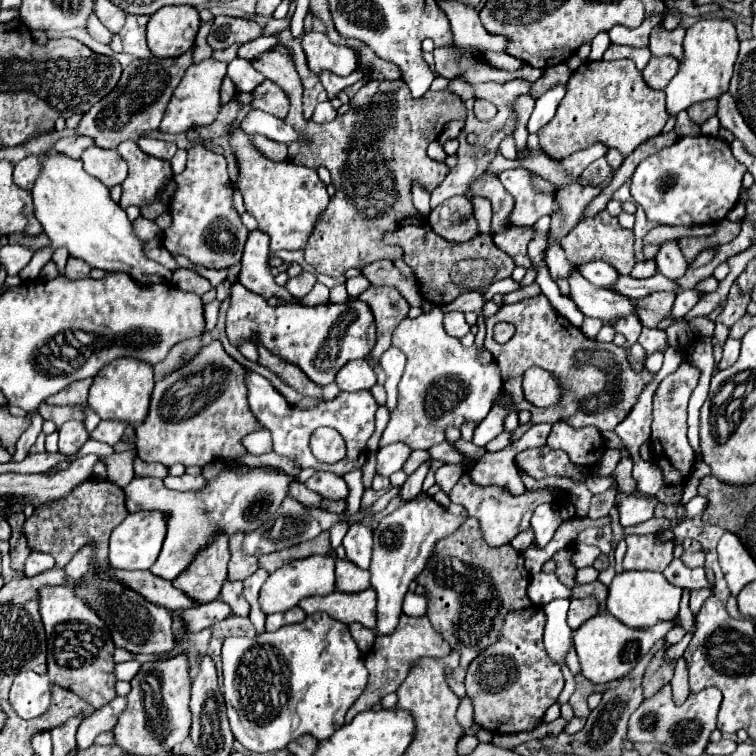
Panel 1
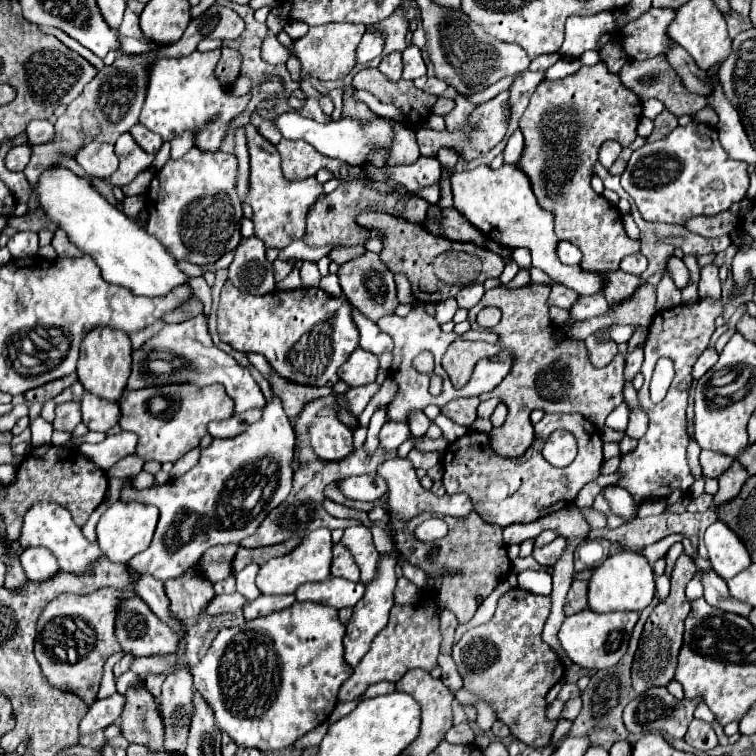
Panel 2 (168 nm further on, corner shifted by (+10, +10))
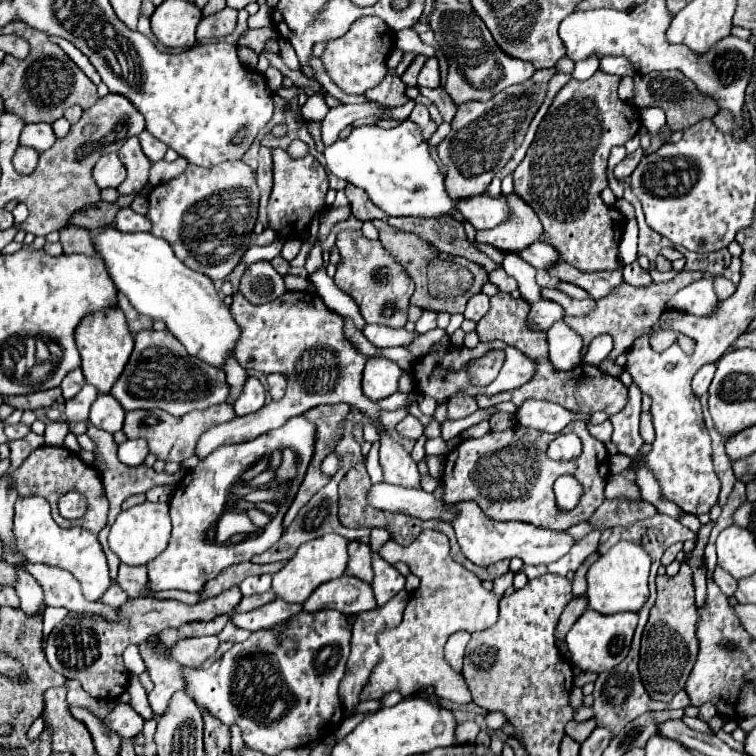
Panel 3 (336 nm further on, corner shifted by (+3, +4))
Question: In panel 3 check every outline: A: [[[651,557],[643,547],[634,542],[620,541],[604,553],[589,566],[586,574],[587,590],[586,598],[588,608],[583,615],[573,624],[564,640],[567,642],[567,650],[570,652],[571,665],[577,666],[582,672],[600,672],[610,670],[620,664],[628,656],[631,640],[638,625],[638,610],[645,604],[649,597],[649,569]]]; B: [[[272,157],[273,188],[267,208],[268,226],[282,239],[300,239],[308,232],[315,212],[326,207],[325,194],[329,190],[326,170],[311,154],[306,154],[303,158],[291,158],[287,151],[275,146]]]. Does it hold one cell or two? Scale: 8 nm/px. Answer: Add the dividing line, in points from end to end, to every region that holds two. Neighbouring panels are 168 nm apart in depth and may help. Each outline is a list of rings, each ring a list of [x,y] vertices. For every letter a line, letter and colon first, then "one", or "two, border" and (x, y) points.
A: two, border (588, 608), (605, 614), (612, 614), (623, 610), (636, 613)
B: one

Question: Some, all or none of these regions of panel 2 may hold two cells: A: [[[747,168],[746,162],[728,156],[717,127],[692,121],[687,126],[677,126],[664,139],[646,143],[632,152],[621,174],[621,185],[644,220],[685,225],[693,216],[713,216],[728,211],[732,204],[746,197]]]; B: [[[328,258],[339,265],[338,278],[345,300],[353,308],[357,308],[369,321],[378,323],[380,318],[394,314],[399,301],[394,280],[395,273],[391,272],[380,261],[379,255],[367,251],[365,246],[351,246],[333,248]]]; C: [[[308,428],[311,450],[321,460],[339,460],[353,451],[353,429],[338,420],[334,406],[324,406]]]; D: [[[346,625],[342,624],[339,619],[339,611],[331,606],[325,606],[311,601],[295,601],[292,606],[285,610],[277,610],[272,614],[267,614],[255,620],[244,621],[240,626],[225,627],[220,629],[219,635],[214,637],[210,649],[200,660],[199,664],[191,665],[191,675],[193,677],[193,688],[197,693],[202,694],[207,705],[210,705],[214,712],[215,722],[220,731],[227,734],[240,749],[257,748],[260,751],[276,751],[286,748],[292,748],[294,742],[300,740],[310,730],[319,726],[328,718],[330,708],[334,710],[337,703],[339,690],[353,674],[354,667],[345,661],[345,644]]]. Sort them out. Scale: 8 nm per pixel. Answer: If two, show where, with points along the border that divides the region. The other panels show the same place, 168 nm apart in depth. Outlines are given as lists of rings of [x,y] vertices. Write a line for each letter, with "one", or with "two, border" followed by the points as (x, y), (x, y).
A: one
B: two, border (367, 251), (353, 257), (339, 265)
C: one
D: one

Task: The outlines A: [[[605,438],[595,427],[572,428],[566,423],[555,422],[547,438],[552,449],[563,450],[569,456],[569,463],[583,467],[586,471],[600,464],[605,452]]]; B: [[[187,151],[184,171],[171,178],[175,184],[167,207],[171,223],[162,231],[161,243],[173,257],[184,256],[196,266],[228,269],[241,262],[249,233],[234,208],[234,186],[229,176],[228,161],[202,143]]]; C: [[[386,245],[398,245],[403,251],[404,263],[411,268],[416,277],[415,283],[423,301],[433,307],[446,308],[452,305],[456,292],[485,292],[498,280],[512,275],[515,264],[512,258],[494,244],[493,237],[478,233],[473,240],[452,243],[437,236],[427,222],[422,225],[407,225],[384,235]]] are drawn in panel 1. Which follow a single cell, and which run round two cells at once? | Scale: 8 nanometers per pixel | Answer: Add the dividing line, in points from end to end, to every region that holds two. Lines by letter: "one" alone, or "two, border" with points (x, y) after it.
A: one
B: one
C: one

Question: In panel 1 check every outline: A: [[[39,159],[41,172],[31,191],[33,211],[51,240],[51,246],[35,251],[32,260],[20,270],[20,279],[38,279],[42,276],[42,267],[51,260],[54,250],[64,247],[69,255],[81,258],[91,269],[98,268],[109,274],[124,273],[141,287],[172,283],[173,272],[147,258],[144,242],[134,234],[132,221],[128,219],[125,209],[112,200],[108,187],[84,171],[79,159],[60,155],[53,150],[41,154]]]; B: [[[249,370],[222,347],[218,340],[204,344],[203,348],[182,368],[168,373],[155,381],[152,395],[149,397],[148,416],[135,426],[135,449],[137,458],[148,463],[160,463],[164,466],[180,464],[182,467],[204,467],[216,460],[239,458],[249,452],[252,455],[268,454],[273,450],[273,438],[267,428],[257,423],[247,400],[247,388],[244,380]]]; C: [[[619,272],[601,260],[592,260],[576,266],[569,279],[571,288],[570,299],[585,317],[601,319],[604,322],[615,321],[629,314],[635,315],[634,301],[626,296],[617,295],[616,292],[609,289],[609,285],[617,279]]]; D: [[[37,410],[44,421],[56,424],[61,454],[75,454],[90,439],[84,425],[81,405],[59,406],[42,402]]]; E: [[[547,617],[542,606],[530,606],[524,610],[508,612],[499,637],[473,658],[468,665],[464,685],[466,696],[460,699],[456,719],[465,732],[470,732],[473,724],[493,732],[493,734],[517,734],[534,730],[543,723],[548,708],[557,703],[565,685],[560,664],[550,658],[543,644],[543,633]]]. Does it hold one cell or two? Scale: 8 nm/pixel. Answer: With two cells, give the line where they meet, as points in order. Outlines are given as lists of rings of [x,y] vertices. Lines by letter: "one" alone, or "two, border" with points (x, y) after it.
A: one
B: two, border (262, 427), (251, 430), (241, 439), (241, 445), (247, 451)
C: two, border (577, 268), (577, 271), (589, 282), (608, 289)
D: two, border (83, 421), (68, 419), (57, 429)
E: two, border (466, 695), (471, 701), (473, 720), (475, 722)

